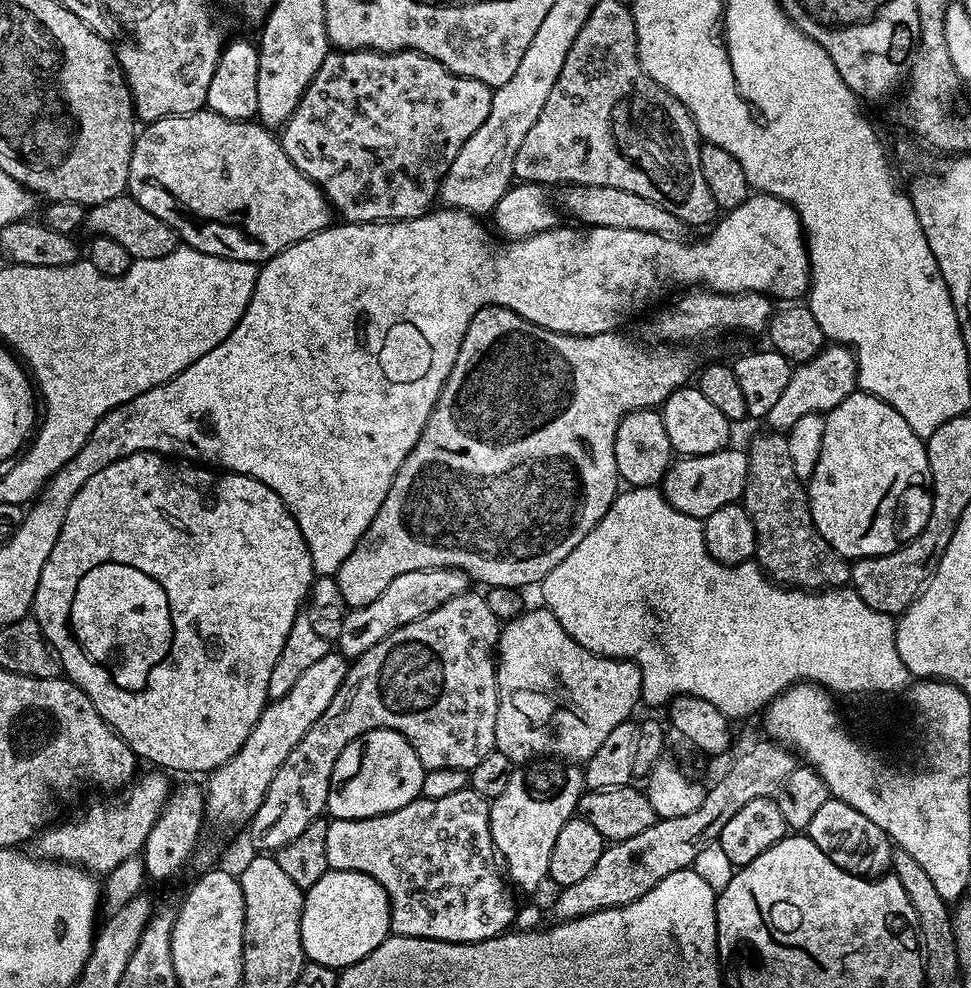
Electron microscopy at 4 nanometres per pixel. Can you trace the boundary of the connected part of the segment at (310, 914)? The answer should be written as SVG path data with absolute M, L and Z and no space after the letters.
M326 871L304 892L302 910L305 957L313 964L343 970L366 958L387 940L392 926L392 903L386 890L374 878L361 872Z

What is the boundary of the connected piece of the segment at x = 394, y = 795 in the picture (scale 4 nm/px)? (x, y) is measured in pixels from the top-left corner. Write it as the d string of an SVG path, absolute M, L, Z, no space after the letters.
M389 728L370 730L338 754L328 787L327 815L334 820L357 820L398 810L420 796L425 771L403 734Z

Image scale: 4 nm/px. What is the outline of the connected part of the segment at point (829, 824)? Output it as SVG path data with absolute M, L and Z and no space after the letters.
M829 798L825 804L819 808L810 826L806 829L806 834L840 868L846 869L847 872L855 872L858 876L875 878L885 875L891 869L891 854L893 843L888 836L866 814L858 814L854 806L846 802Z

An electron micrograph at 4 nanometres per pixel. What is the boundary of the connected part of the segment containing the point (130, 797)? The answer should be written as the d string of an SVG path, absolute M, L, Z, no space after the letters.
M160 770L148 771L152 772L145 776L137 775L123 791L115 795L118 797L96 800L81 816L72 816L61 824L53 823L45 827L38 836L39 855L65 864L75 864L89 873L102 872L101 874L109 874L131 856L141 855L146 838L158 822L160 811L170 795L169 777Z

